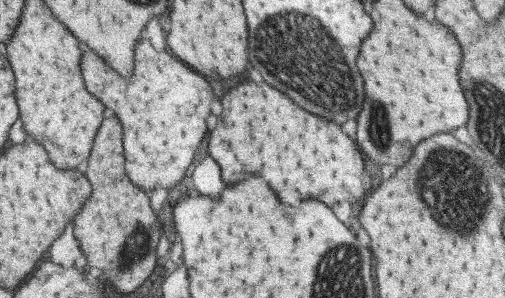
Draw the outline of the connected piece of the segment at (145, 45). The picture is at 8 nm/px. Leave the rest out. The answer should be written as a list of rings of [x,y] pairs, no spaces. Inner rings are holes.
[[[146,38],[136,46],[136,72],[132,78],[116,74],[92,50],[86,50],[82,56],[82,74],[88,92],[116,110],[114,114],[124,122],[128,178],[144,192],[150,192],[156,186],[170,190],[182,182],[196,150],[208,134],[206,118],[214,100],[212,86],[170,54],[156,52]],[[140,70],[144,72],[140,74]]]

